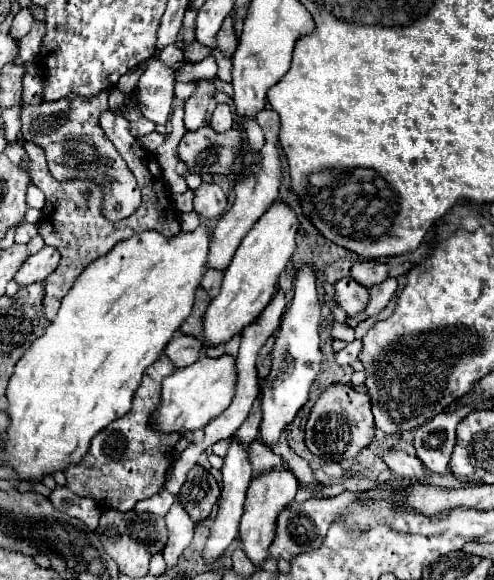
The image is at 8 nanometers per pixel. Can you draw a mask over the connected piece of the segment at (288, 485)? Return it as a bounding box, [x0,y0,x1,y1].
[240,470,298,564]

